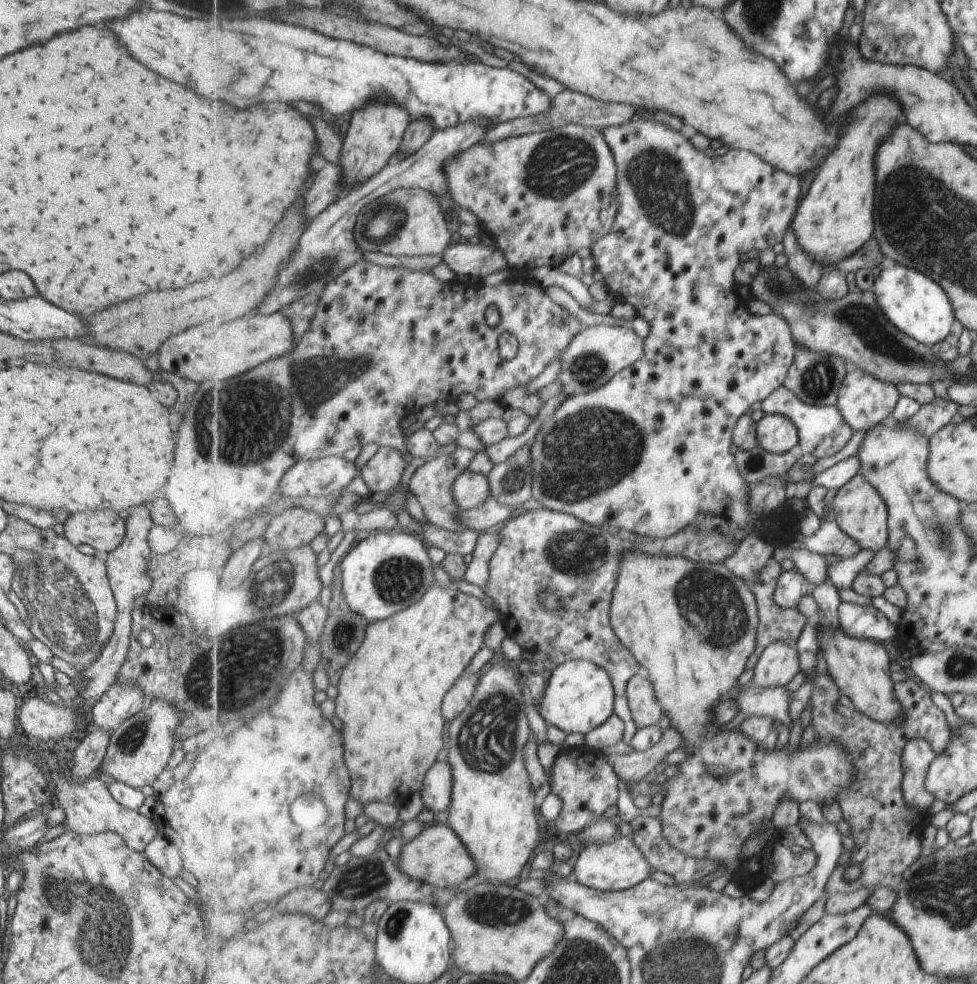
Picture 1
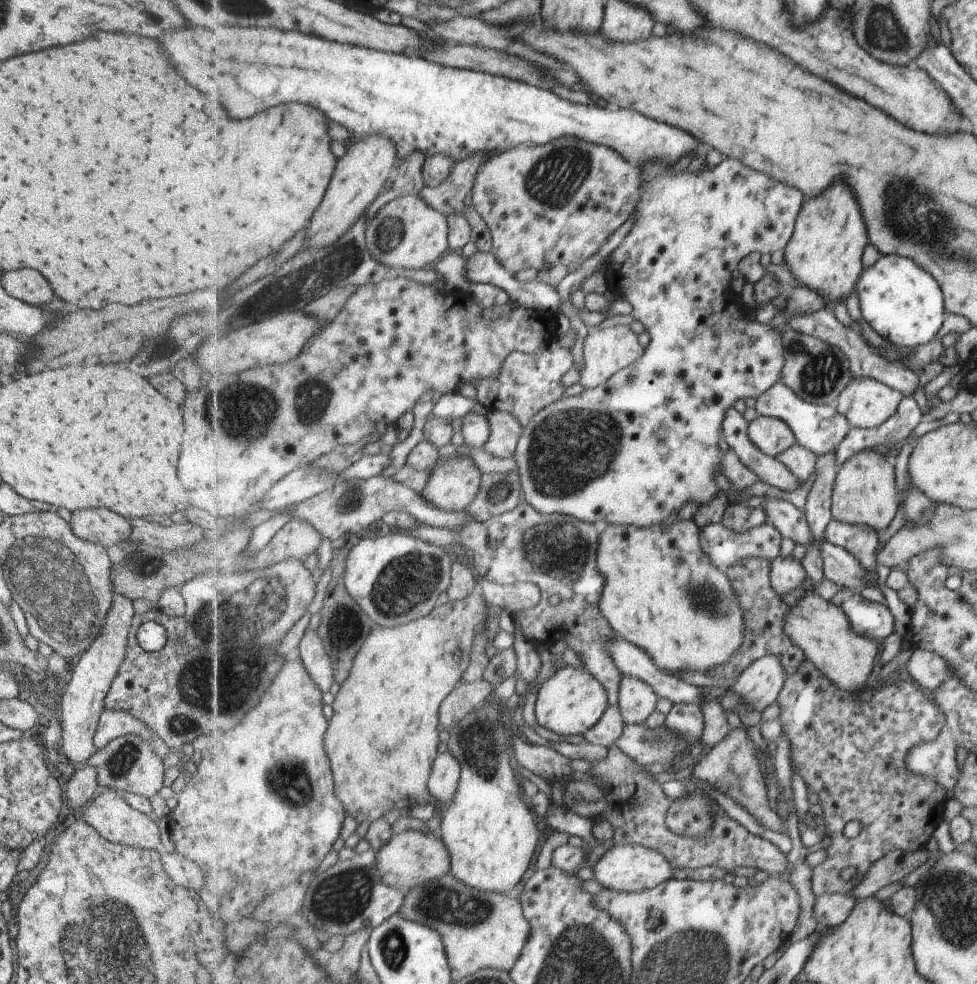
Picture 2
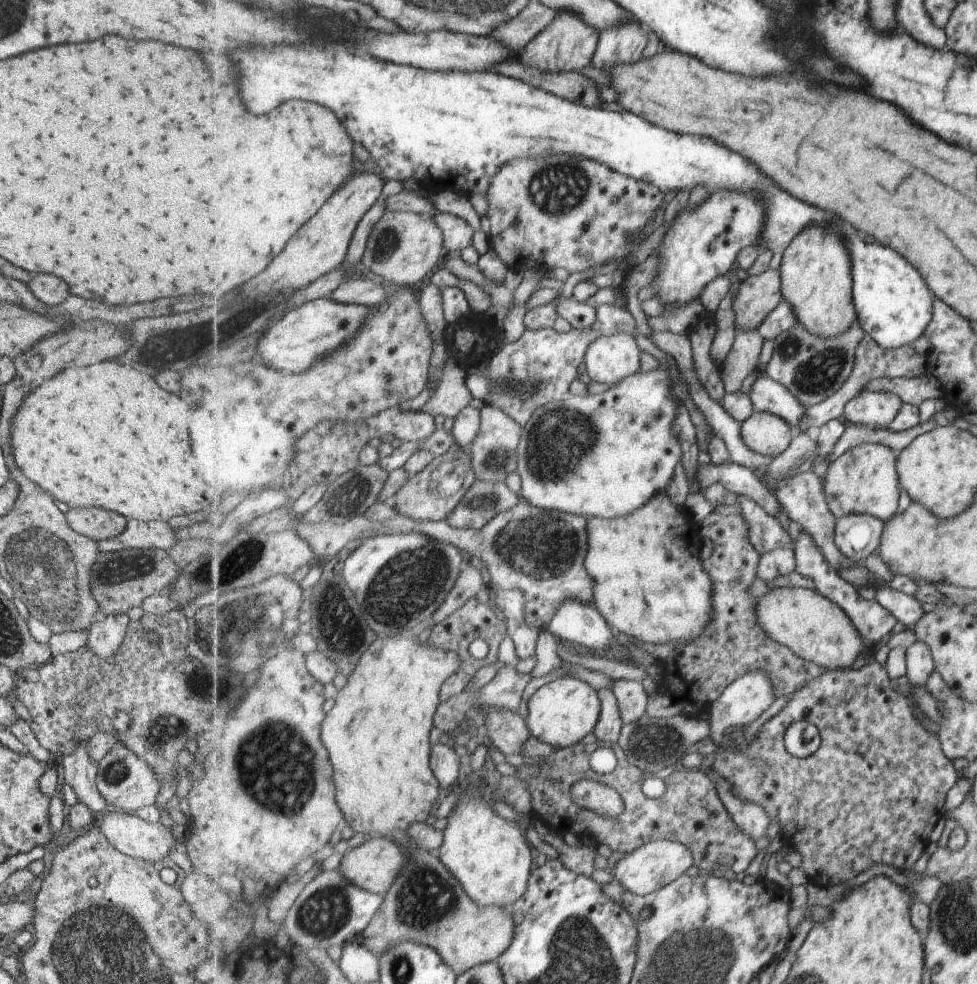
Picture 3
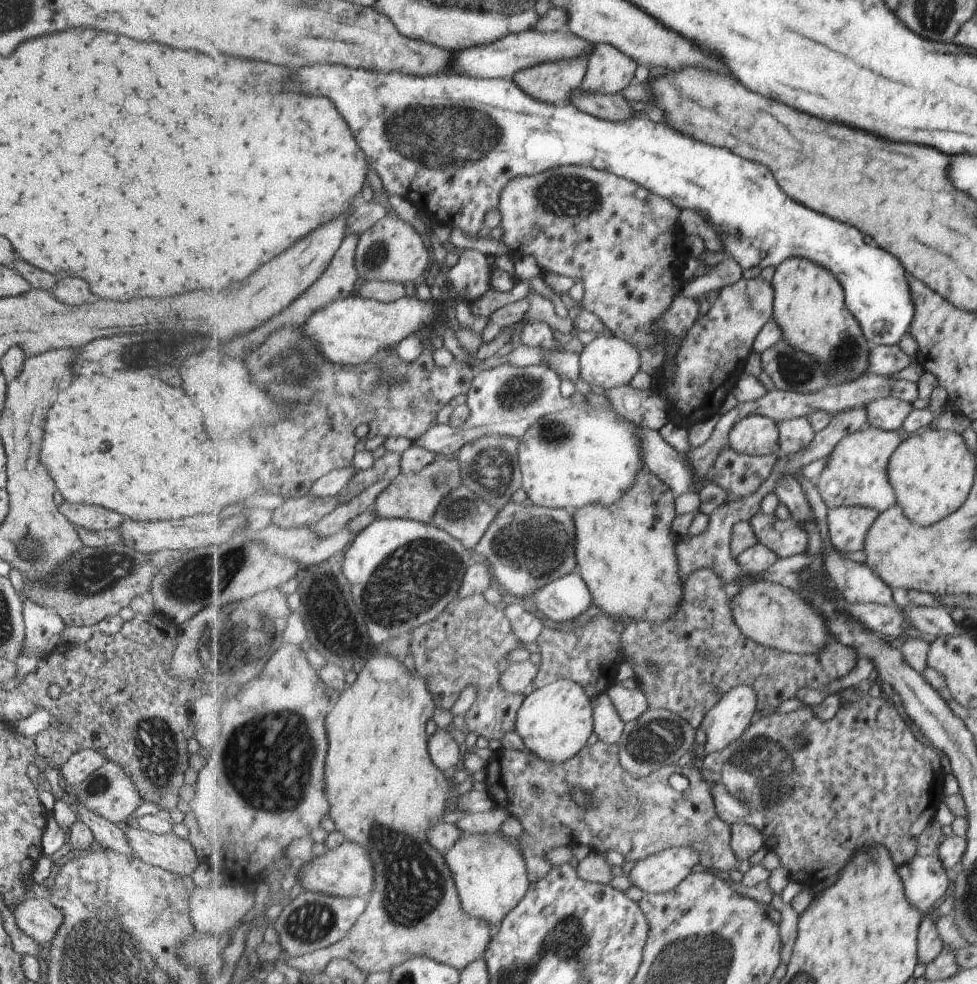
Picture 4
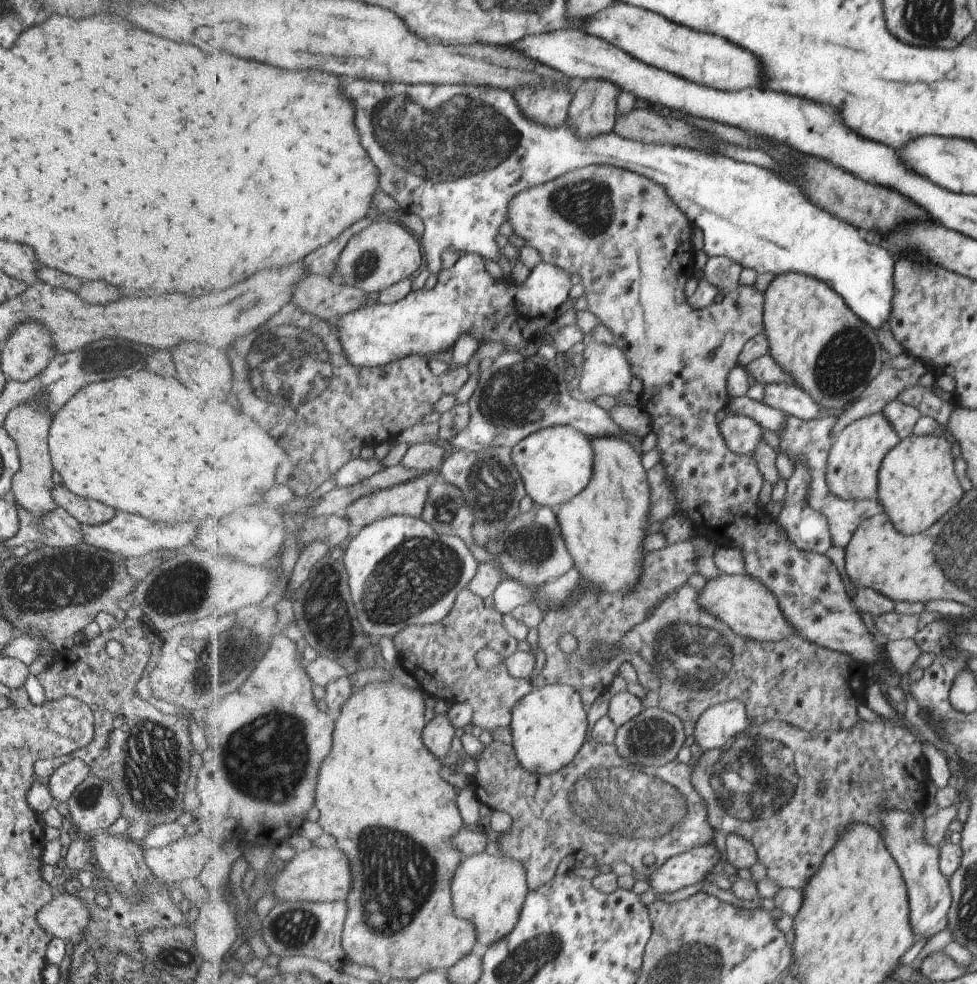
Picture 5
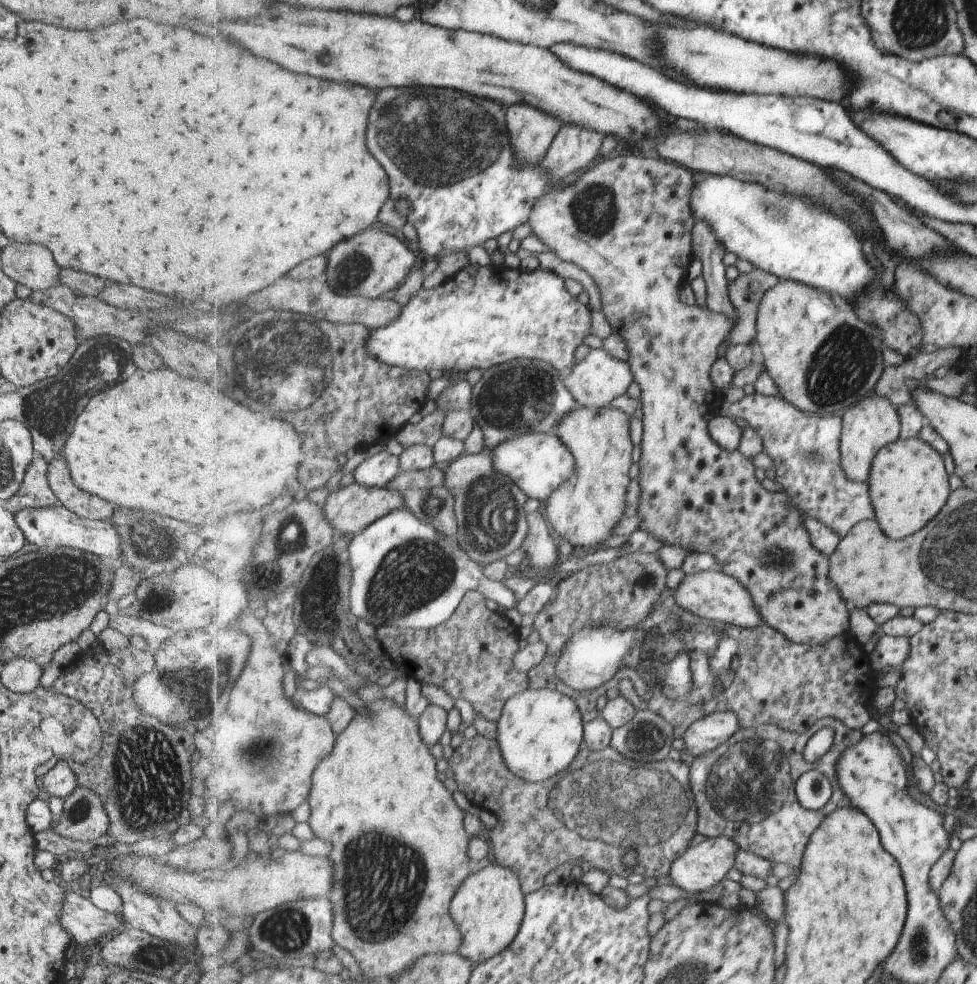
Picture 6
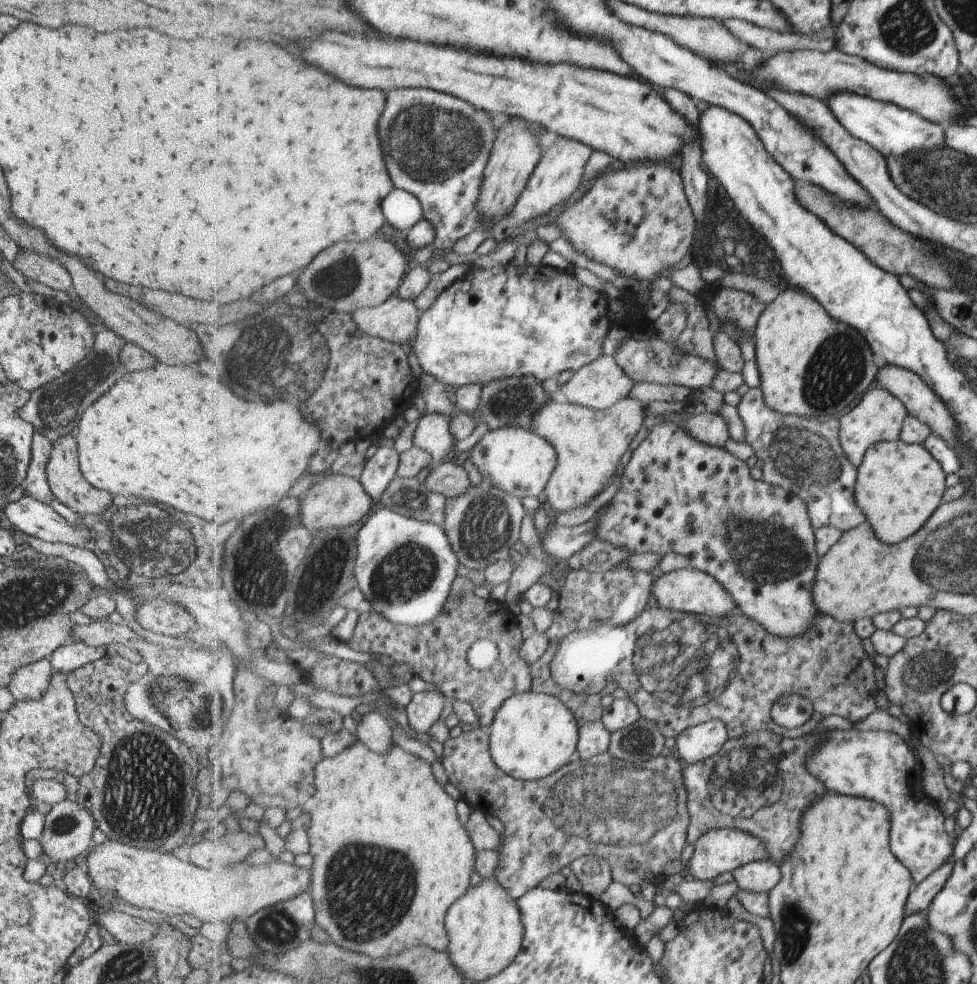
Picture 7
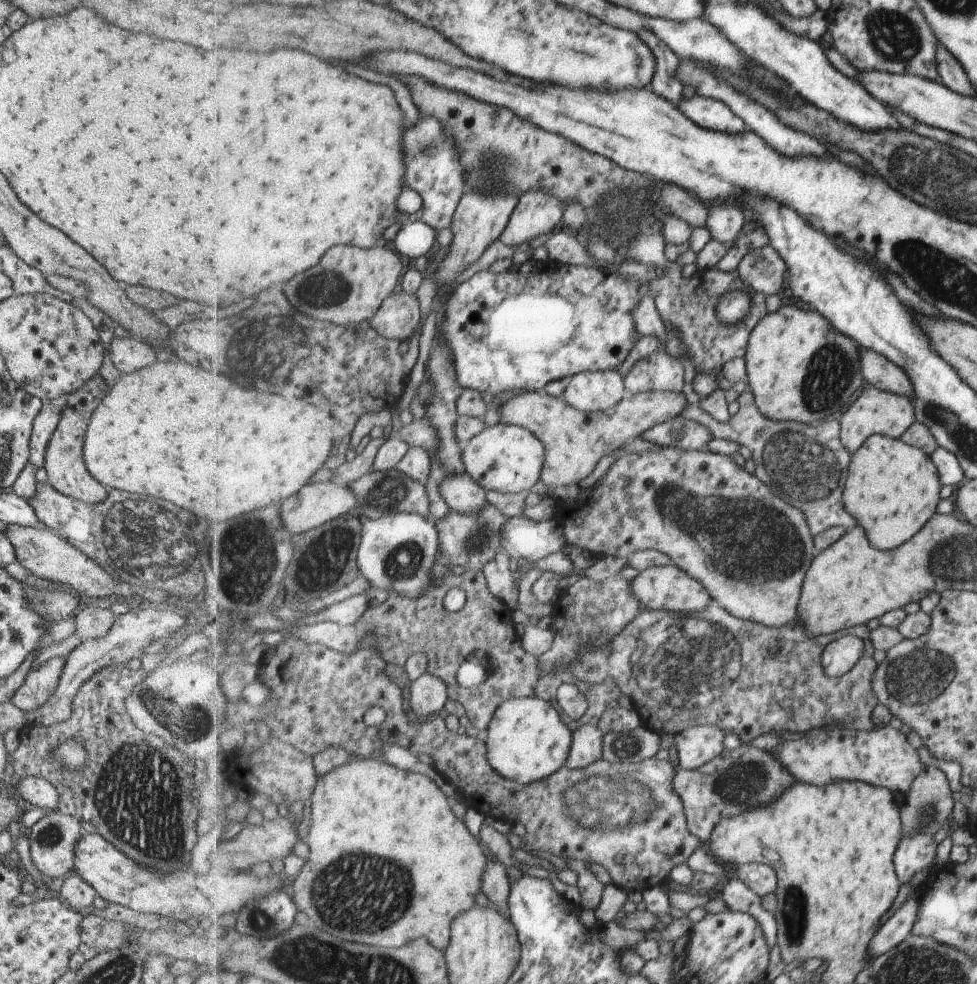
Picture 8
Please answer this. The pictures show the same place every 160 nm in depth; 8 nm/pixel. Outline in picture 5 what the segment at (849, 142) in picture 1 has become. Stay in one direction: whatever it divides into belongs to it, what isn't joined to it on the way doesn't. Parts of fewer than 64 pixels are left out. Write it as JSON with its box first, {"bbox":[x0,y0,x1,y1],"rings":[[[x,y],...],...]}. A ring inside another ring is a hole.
{"bbox":[764,274,881,412],"rings":[[[803,274],[779,276],[764,294],[764,326],[770,344],[769,354],[794,378],[797,387],[807,391],[823,412],[843,411],[849,402],[855,403],[863,397],[881,368],[877,330],[855,314],[831,286]]]}

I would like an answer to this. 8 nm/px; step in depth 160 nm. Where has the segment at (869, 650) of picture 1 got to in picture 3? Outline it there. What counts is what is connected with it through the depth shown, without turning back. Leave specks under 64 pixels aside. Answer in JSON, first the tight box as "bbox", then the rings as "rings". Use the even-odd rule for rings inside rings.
{"bbox":[756,587,871,670],"rings":[[[777,587],[758,598],[756,607],[756,619],[760,627],[775,641],[788,646],[802,659],[818,663],[819,666],[833,670],[849,670],[855,661],[862,656],[866,647],[871,647],[861,636],[858,628],[850,619],[850,616],[831,599],[825,598],[815,588],[802,587]]]}

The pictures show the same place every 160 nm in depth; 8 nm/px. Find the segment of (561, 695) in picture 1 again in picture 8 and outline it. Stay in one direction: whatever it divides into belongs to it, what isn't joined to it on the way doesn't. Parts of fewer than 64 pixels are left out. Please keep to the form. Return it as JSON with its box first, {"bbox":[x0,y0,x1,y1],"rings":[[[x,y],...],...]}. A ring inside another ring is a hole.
{"bbox":[482,696,573,785],"rings":[[[535,696],[507,699],[507,702],[499,706],[495,718],[491,718],[491,730],[485,730],[482,736],[487,744],[487,761],[505,778],[523,785],[542,781],[565,767],[573,742],[573,732],[561,720],[559,712],[551,704]]]}

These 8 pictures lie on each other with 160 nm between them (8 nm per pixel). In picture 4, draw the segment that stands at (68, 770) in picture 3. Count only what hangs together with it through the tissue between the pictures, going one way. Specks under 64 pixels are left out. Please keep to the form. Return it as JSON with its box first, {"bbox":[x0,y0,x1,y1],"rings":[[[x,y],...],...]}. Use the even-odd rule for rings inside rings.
{"bbox":[74,802,135,858],"rings":[[[77,802],[75,804],[74,812],[77,819],[81,820],[89,828],[95,846],[135,858],[132,848],[128,845],[127,837],[124,836],[122,825],[109,822],[99,815],[93,814]]]}

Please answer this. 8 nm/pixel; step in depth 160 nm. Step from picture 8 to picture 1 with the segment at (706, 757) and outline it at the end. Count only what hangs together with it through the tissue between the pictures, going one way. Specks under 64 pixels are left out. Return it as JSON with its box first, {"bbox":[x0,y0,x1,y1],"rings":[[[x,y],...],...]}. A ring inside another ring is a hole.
{"bbox":[752,641,801,687],"rings":[[[781,641],[769,646],[758,660],[752,682],[760,687],[785,687],[801,670],[798,649]]]}

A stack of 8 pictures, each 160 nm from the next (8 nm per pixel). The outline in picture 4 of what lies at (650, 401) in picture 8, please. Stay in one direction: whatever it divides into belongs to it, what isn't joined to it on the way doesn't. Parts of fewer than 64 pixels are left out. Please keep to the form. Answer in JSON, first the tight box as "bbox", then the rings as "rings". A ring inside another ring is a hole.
{"bbox":[572,469,685,622],"rings":[[[639,469],[638,481],[621,500],[607,506],[589,504],[572,511],[577,530],[578,572],[591,591],[594,604],[612,617],[627,616],[636,622],[666,621],[678,613],[685,597],[685,579],[678,562],[677,542],[671,538],[671,524],[675,520],[676,496],[667,483],[653,471]]]}

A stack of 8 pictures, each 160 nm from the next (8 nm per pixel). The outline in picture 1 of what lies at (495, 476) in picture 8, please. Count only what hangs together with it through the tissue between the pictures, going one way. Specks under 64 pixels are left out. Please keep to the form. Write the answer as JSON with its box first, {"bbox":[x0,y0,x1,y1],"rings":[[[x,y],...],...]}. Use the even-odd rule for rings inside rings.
{"bbox":[530,120,802,543],"rings":[[[624,120],[620,125],[606,127],[603,134],[618,163],[618,199],[622,206],[614,228],[592,246],[591,255],[595,260],[595,268],[602,274],[614,300],[633,305],[637,316],[648,321],[651,330],[645,340],[645,353],[634,365],[619,371],[607,384],[591,392],[568,397],[551,416],[543,420],[530,446],[534,478],[532,504],[575,515],[593,526],[607,527],[612,531],[624,528],[638,538],[649,536],[653,540],[662,539],[685,529],[705,533],[721,529],[738,543],[751,532],[761,536],[762,531],[757,531],[759,516],[751,512],[752,486],[738,469],[736,456],[731,454],[731,444],[734,444],[734,428],[739,418],[749,413],[755,402],[762,403],[769,398],[786,381],[787,373],[794,364],[797,342],[786,318],[771,311],[767,315],[754,315],[748,309],[747,302],[739,295],[736,287],[735,270],[741,264],[741,256],[747,255],[749,250],[769,250],[784,242],[802,200],[801,180],[797,176],[789,176],[781,170],[775,170],[771,164],[763,162],[753,152],[720,150],[707,156],[703,151],[697,150],[683,134],[651,120]]]}

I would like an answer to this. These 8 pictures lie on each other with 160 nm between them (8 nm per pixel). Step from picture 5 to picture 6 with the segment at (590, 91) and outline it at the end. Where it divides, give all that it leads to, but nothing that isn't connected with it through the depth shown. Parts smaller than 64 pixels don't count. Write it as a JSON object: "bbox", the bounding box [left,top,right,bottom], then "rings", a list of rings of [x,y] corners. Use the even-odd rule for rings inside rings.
{"bbox":[541,125,605,186],"rings":[[[563,125],[541,162],[550,171],[549,186],[556,186],[552,183],[558,184],[565,176],[587,168],[599,156],[605,136],[577,125]]]}

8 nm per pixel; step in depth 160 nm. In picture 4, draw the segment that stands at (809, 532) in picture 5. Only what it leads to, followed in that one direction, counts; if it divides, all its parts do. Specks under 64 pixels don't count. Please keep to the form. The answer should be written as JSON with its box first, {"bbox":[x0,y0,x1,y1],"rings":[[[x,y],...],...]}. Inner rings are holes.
{"bbox":[749,417,817,556],"rings":[[[807,417],[779,421],[777,426],[780,430],[781,454],[798,453],[809,448],[817,433]],[[757,512],[749,524],[757,536],[758,543],[771,548],[779,556],[807,553],[810,545],[810,534],[802,529],[802,524],[793,514],[785,521],[779,521],[773,514]]]}

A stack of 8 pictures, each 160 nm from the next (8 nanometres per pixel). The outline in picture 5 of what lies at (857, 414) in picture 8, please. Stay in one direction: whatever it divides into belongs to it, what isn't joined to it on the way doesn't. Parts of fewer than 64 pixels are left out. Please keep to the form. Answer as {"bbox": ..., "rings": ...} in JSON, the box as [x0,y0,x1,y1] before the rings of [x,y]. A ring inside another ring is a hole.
{"bbox":[827,412,900,500],"rings":[[[881,412],[860,418],[846,426],[835,438],[834,448],[830,452],[827,482],[832,493],[844,499],[876,500],[881,459],[900,440],[897,431]]]}

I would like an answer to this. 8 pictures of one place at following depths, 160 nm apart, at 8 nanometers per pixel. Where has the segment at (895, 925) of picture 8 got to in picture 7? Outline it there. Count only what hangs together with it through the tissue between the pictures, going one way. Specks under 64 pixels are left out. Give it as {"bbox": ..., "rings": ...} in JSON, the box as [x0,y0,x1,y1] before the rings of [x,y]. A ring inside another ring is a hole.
{"bbox":[905,862,952,918],"rings":[[[945,862],[938,869],[935,869],[929,877],[921,883],[917,883],[911,890],[905,904],[905,918],[907,915],[916,915],[924,913],[931,899],[941,890],[943,883],[947,880],[952,869],[952,862]]]}

